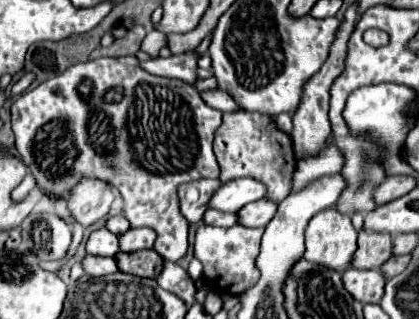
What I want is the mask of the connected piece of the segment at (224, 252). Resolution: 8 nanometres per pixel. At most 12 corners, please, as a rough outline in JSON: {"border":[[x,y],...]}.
{"border":[[200,224],[206,284],[238,296],[260,280],[264,228]]}

